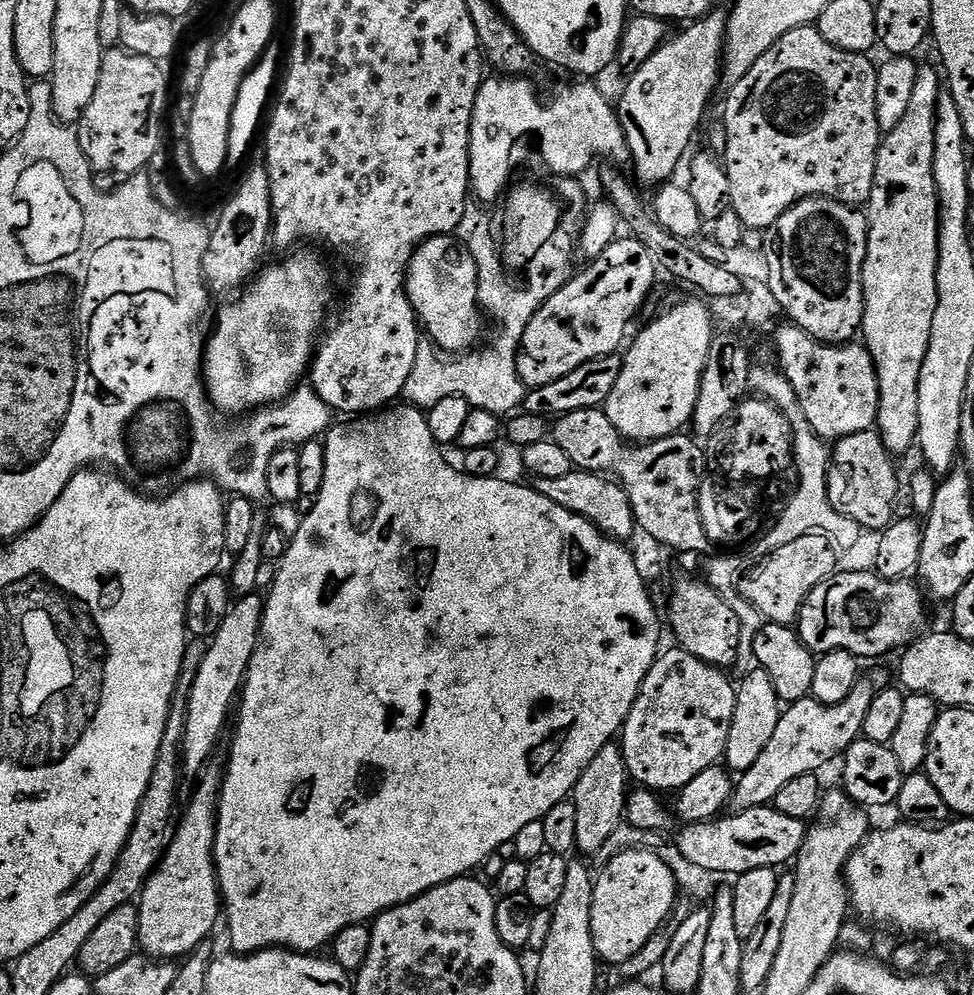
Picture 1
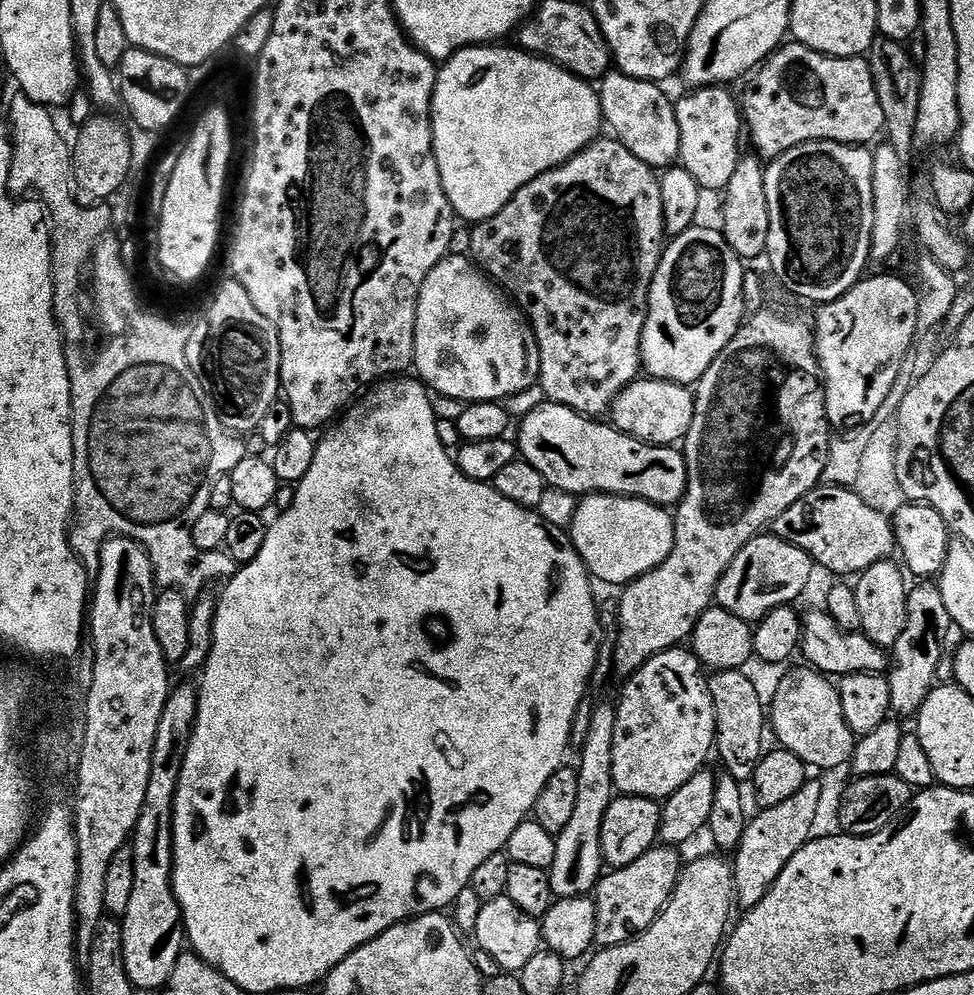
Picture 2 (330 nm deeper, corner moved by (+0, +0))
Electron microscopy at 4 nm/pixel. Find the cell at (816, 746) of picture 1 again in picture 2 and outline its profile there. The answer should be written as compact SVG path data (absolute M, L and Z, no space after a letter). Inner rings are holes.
M653 846L642 858L630 862L630 866L609 871L600 877L600 883L594 889L596 902L597 949L613 948L634 936L645 932L660 917L660 911L668 904L676 883L680 880L682 859L675 847Z

